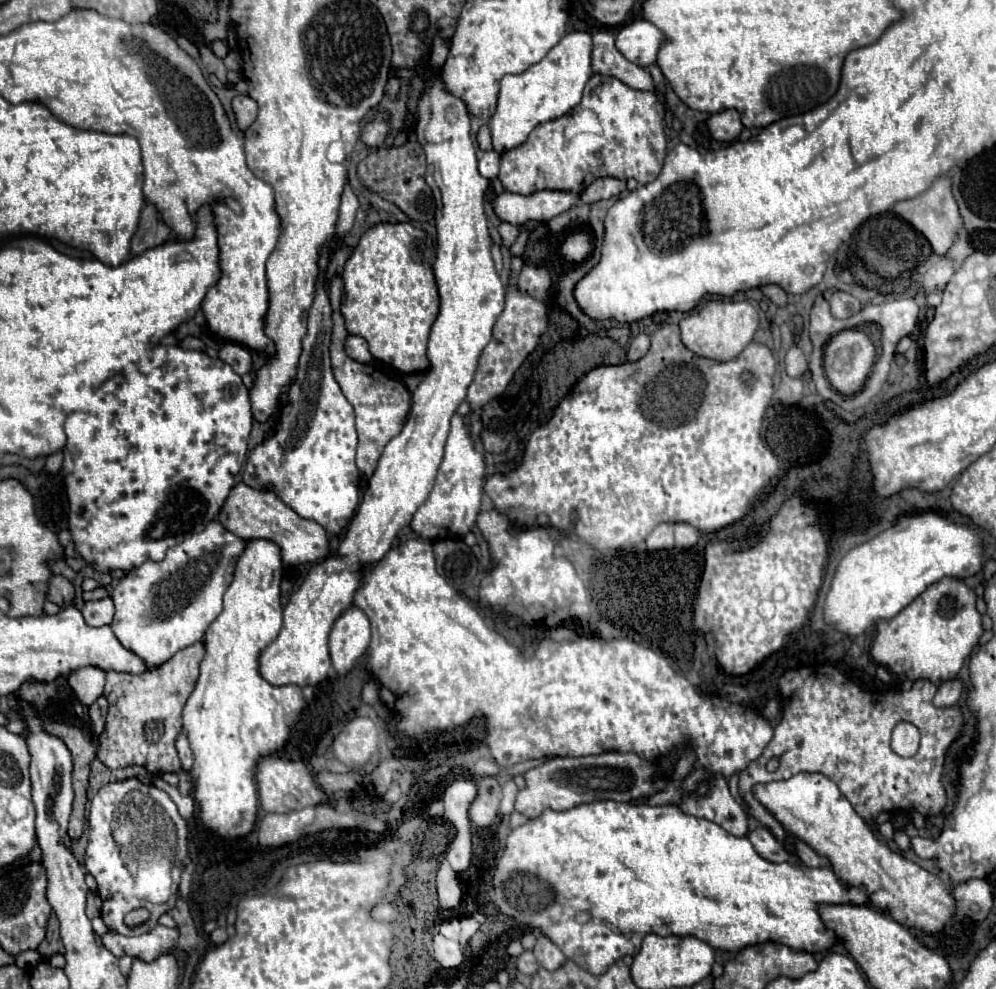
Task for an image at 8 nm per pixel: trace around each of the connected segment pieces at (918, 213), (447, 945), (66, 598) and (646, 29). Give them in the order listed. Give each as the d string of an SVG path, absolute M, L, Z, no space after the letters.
M939 177L925 193L913 197L913 199L905 199L905 201L899 201L893 211L897 215L901 215L905 221L909 221L917 231L921 231L927 241L931 243L933 247L933 253L943 257L947 255L947 251L953 247L953 243L957 241L959 237L959 231L963 227L963 217L961 217L961 211L959 211L959 205L951 193L951 177Z
M439 933L433 935L433 957L437 959L437 963L443 969L455 969L455 967L459 967L463 963L461 947L455 941L445 939Z
M53 575L51 577L51 587L47 591L47 599L57 603L59 607L65 607L65 605L71 605L73 599L75 599L75 587L69 579L61 577L61 575Z
M637 19L633 23L623 25L615 39L615 45L621 51L621 55L639 67L655 63L655 55L661 43L663 33L645 19Z

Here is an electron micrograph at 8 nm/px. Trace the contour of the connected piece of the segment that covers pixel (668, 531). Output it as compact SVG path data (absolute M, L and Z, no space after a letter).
M661 523L653 533L647 537L647 547L651 551L657 549L671 549L673 547L673 523Z

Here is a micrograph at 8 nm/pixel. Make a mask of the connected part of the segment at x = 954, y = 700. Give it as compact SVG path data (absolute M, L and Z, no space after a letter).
M961 679L945 681L943 685L939 685L939 691L937 691L935 699L933 699L933 705L937 705L937 707L957 705L961 695L963 695L963 681Z

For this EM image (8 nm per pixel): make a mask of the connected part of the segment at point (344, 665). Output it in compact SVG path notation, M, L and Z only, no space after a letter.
M355 605L347 607L335 621L329 635L329 653L337 673L347 673L355 665L369 647L369 637L371 631L367 615Z

